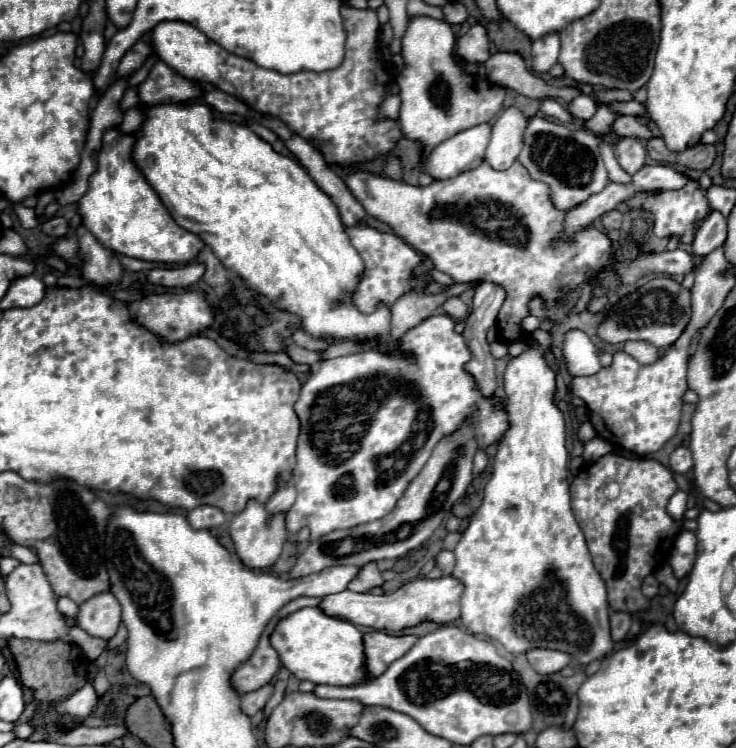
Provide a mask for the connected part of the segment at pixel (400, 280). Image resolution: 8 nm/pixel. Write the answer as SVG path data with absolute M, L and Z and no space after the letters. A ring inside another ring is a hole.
M369 226L347 228L351 244L361 252L365 262L365 274L353 294L353 302L361 312L373 312L379 302L393 304L405 290L409 290L409 274L421 264L421 256L393 234L383 234Z

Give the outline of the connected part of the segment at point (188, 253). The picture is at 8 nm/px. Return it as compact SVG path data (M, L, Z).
M115 128L105 130L97 154L97 170L89 178L87 192L77 202L83 226L105 248L117 254L163 264L189 264L205 244L199 236L187 232L171 218L157 192L139 172L131 154L135 140L135 134L123 134Z

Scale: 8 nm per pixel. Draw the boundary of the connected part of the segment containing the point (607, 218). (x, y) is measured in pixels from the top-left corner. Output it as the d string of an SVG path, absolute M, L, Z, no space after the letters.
M609 212L609 214L603 214L603 218L601 218L601 226L605 230L621 228L621 222L623 222L623 214L621 212Z

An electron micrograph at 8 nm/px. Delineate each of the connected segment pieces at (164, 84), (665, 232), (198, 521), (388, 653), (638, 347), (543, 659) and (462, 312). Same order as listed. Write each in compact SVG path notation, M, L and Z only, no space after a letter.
M157 60L147 80L139 84L139 100L145 106L185 102L191 98L199 98L199 94L201 90L195 88L191 80L185 80L161 60Z
M689 178L689 182L681 190L653 190L653 192L641 192L635 194L629 202L629 208L645 210L653 214L653 234L657 238L671 238L677 236L681 244L691 244L695 238L697 222L703 220L709 214L709 202L705 198L705 192L699 188L697 180Z
M197 506L195 510L191 510L187 514L189 518L189 524L195 528L195 530L211 530L211 528L219 528L227 516L223 510L217 510L215 506Z
M367 632L365 642L365 670L369 678L381 676L397 658L405 656L417 642L415 636L391 636L387 632Z
M625 342L623 350L627 354L631 354L641 364L651 364L659 356L659 350L653 344L649 344L649 342Z
M535 648L535 650L527 650L527 660L529 660L531 668L537 670L539 674L553 674L553 672L559 672L561 668L565 668L569 664L571 656L565 652L559 652L559 650Z
M449 296L445 302L443 302L443 310L455 318L455 320L465 320L467 318L467 306L457 298L457 296Z

